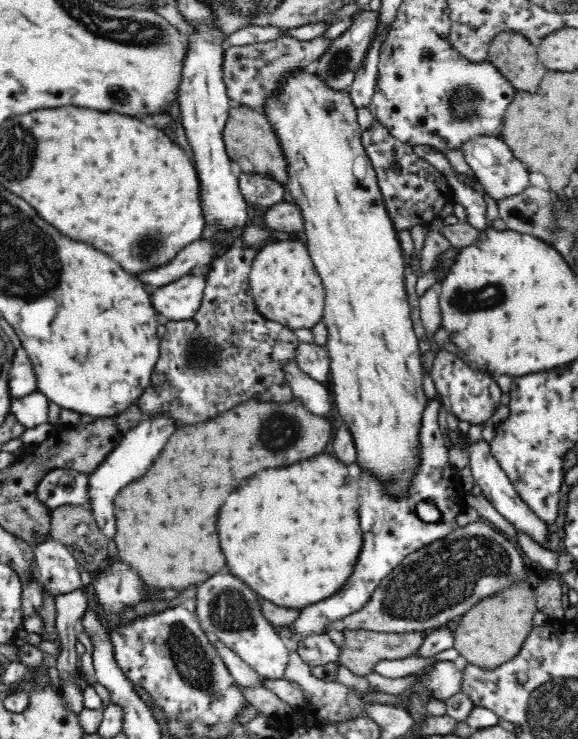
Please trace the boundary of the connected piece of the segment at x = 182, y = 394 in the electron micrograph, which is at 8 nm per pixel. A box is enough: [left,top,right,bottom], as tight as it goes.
[138,247,298,428]

